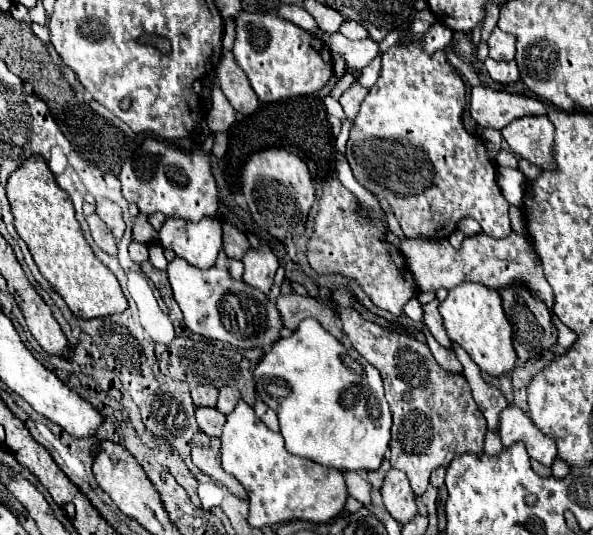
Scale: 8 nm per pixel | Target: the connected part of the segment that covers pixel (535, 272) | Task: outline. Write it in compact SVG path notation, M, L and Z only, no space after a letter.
M511 232L507 238L501 238L501 240L485 236L485 234L477 234L471 238L465 238L461 250L453 250L447 240L427 240L427 236L415 236L415 238L399 240L399 248L407 256L409 270L413 272L417 286L423 292L437 292L439 288L449 290L465 280L485 284L487 288L493 288L493 290L505 290L505 288L511 288L513 284L527 286L533 298L545 302L545 306L549 308L553 324L559 330L557 344L561 348L571 348L575 344L577 340L575 332L553 314L553 288L549 288L549 282L543 276L539 256L535 254L535 250L531 248L529 240L523 234Z

